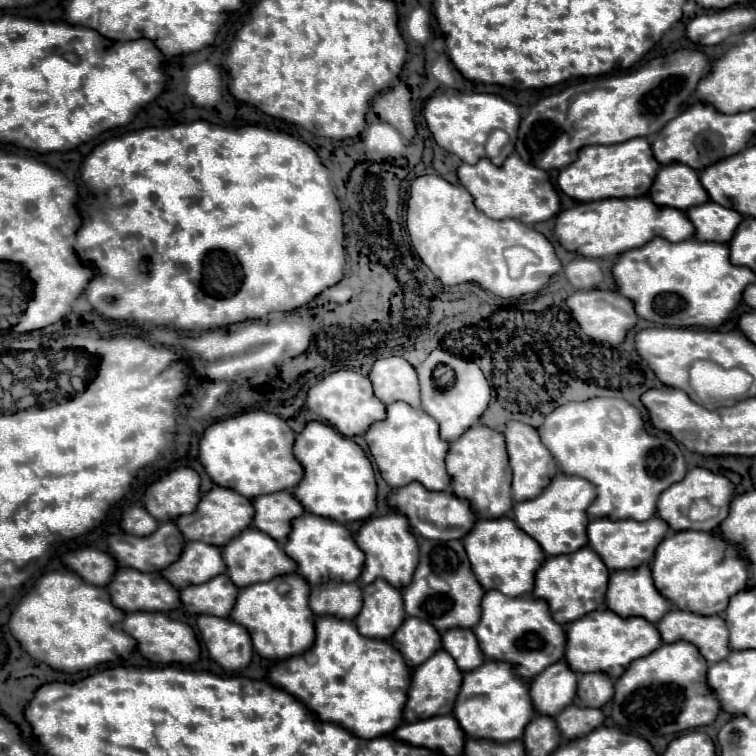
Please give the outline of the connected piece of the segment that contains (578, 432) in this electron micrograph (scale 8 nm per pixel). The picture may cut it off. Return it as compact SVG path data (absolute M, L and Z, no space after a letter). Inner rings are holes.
M591 398L585 402L569 402L559 408L555 408L537 430L541 436L541 442L549 448L553 458L559 464L559 470L565 476L579 476L589 480L595 490L597 498L587 508L587 516L591 520L609 518L609 520L649 520L655 514L657 498L661 492L665 492L669 486L677 484L685 476L685 460L683 460L683 448L673 442L671 438L653 436L645 430L645 424L627 400L621 398Z

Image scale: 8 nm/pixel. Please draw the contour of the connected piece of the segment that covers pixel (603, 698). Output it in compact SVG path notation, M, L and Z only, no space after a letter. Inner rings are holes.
M601 672L579 676L577 706L581 708L603 708L613 696L613 680L601 676Z

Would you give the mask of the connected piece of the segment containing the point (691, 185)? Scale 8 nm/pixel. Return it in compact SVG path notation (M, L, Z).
M685 164L661 166L647 196L659 208L677 210L689 210L709 200L705 188L701 188L701 182L697 180L697 172L685 168Z

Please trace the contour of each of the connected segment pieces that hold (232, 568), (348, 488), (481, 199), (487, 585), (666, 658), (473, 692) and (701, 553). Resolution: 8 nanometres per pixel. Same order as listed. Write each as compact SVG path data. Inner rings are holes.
M255 528L243 530L237 538L233 538L229 544L221 548L221 554L227 566L225 574L231 578L231 582L237 588L245 588L255 582L265 582L265 580L271 580L273 576L293 572L293 560L289 560L289 556L281 552L281 544L275 542L271 536L265 536L265 532L257 532Z
M309 422L303 432L295 436L293 456L305 470L301 482L293 488L293 496L301 502L305 512L341 524L367 520L373 514L377 492L375 474L365 452L351 438L341 436L323 422Z
M511 154L503 166L495 166L489 158L481 158L477 164L461 164L457 176L473 196L475 208L493 220L515 218L523 224L535 224L549 220L559 212L559 194L555 192L549 174L541 168L525 164L517 154Z
M497 518L497 520L477 520L473 530L461 540L471 564L473 576L485 590L499 590L505 596L523 596L533 590L533 580L537 568L545 560L545 552L525 536L513 524L511 518Z
M693 644L659 646L649 656L643 656L641 660L629 664L623 676L615 682L615 696L611 700L611 720L619 730L633 736L641 736L645 740L665 734L679 734L691 728L711 724L719 714L719 702L715 700L713 692L709 692L709 688L705 686L705 672L707 672L707 664L705 660L701 660L701 654L697 652L697 648L693 648Z
M483 662L479 668L463 676L461 692L455 700L453 716L469 738L511 742L521 740L525 726L533 718L533 704L529 704L529 690L523 680L513 672L511 664Z
M689 530L663 538L651 562L651 576L661 596L677 610L699 616L717 616L725 612L729 598L747 586L749 572L747 562L735 550L733 542L707 532Z

